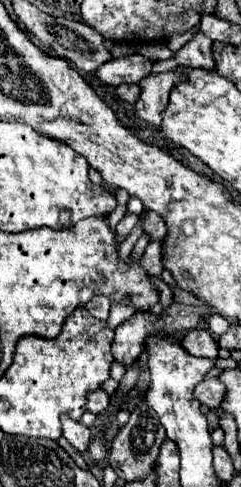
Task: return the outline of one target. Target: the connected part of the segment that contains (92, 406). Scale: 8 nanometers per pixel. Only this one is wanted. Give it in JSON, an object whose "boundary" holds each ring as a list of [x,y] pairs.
{"boundary":[[[95,390],[95,392],[91,392],[91,394],[87,396],[87,410],[89,410],[89,412],[93,412],[93,414],[99,416],[99,412],[103,412],[103,408],[107,408],[107,406],[109,406],[109,396],[107,396],[107,392]]]}

